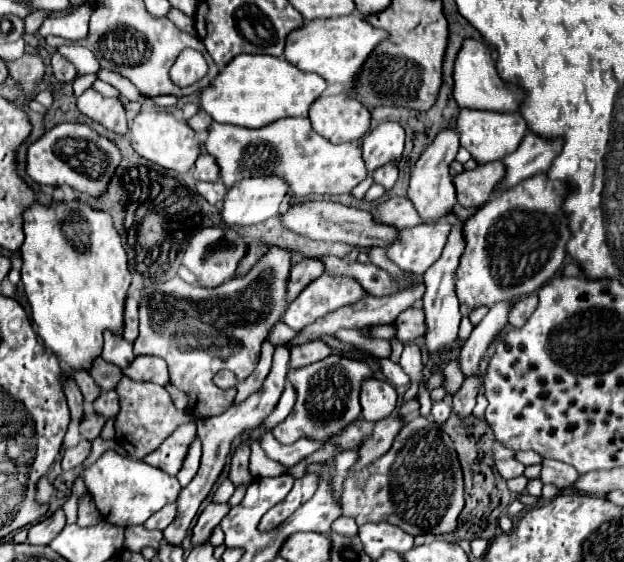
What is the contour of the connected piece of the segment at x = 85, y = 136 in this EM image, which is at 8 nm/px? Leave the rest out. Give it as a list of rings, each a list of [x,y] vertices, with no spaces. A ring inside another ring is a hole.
[[[57,124],[47,130],[37,142],[27,148],[27,166],[25,172],[37,184],[49,186],[71,186],[79,192],[87,192],[89,196],[99,196],[105,192],[115,168],[121,162],[119,148],[91,130],[87,124]]]

